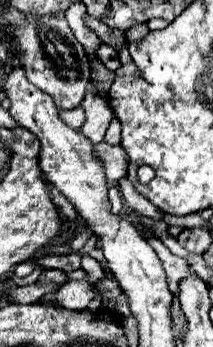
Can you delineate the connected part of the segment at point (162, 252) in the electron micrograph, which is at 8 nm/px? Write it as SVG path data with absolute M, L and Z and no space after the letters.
M148 238L148 244L154 248L154 252L158 254L158 258L162 260L166 276L168 276L170 292L174 294L174 298L178 298L178 294L180 294L178 284L180 284L180 280L184 280L190 274L190 266L182 258L174 256L158 238Z

